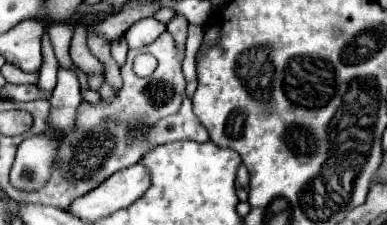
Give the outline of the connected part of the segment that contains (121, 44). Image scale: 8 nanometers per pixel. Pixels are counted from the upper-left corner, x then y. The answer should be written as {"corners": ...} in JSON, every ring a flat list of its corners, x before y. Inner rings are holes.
{"corners":[[120,38,120,40,111,43,111,55,119,67,126,62,127,52,128,46,126,46,124,38]]}

